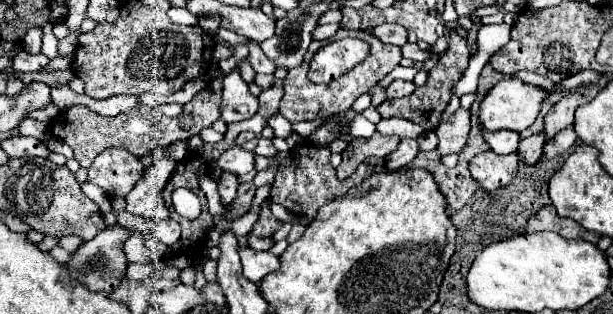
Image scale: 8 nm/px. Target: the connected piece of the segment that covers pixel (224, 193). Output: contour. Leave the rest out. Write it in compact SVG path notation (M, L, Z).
M223 172L219 179L219 197L225 211L229 209L231 201L235 201L235 195L237 195L237 177L231 177L231 173Z

